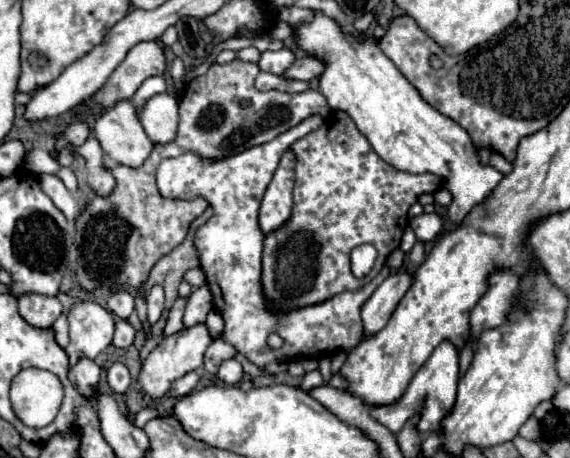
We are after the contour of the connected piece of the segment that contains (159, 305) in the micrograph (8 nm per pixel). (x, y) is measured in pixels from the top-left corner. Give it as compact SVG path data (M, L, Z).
M155 286L149 294L149 316L147 316L149 322L155 324L161 318L163 310L165 310L165 292L161 286Z

